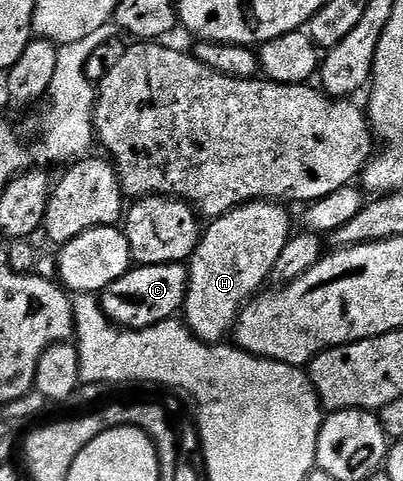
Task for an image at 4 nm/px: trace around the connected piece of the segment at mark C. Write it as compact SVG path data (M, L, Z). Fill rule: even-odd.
M186 264L139 265L132 267L104 289L101 294L101 308L108 321L128 329L148 329L162 321L172 320L182 310L187 297Z

